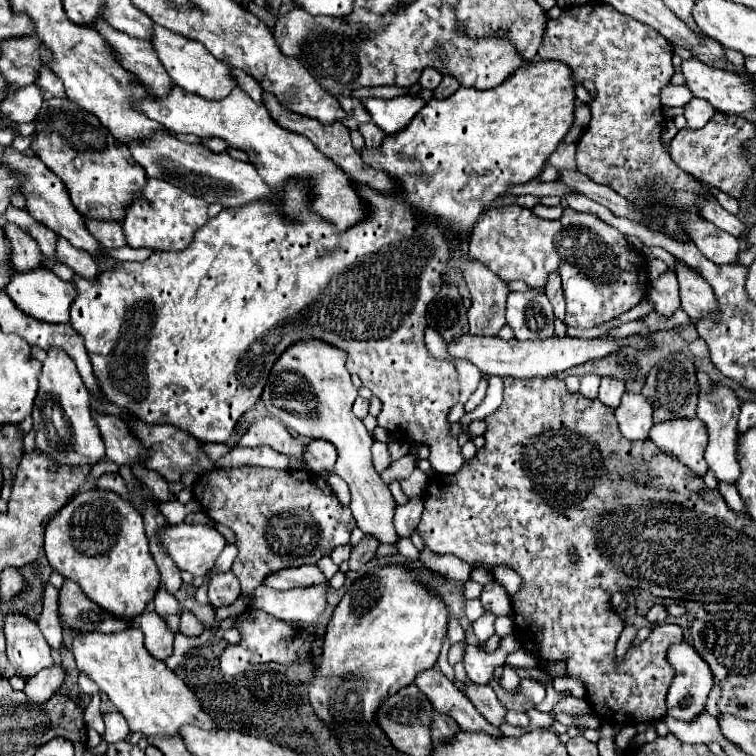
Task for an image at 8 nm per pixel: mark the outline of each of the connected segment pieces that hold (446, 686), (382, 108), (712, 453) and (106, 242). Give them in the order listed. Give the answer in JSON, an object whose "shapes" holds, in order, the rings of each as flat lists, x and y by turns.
{"shapes":[[[429,668,415,678,415,686,429,698,435,710,451,716,465,732,487,732,495,738,501,736,499,728,489,724,471,700,459,692,451,680,447,680,437,668]],[[407,94,393,100,383,98,361,98,363,106,367,108,371,120,385,130,385,134,395,134,405,128,411,118,423,108,425,100,419,94]],[[711,384,711,388,705,394,699,394,699,404,697,404,697,418,701,418,707,424,709,430,709,444,705,450,705,460,709,468,715,472,719,482,735,482,739,478,739,464,737,464,737,414,741,408,741,400,737,394,723,384]],[[85,218,85,226,105,248,125,246,125,234,119,222,101,222,95,218]]]}

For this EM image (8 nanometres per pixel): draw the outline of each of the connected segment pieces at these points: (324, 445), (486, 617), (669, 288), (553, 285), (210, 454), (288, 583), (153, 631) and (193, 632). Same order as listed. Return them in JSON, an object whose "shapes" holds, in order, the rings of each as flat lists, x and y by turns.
{"shapes":[[[313,440,307,446,303,460,309,464,309,468,313,472,319,472,319,470,333,472,333,466,335,466,335,460,337,460,337,450,327,440]],[[485,612,477,622,473,622,473,632,477,634,477,638,479,638,481,642,485,642,487,638,493,636,493,632,495,632,495,628,493,628,495,618,497,618,497,614]],[[667,270,665,274,661,274,657,280,653,280,649,284,647,290,649,298,655,304,655,310,663,316,671,316,679,306,679,284,677,284,677,276,673,270]],[[557,272,549,274,549,282,545,286,545,294,547,294,549,302,553,304,555,318,563,320,565,318,565,298,563,298,563,290,561,290,561,276]],[[201,444,201,448,207,454,207,458,213,462,217,462,221,456,225,456,229,452,227,444]],[[313,564,313,566,297,566,297,568,287,568,279,570,277,574,269,574,265,578,265,586,273,590,289,590,289,588,303,588,303,586,313,586,313,584,325,584,327,578,323,572]],[[143,612,139,616,139,628,145,634,145,648,157,660,167,660,173,654,173,638,175,634,165,624,163,616,157,612]],[[183,612,181,614,181,626,179,632,183,636,199,636,203,632,203,624,191,614,191,612]]]}

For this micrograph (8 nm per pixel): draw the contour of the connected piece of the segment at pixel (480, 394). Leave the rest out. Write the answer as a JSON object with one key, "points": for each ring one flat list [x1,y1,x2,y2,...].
{"points":[[481,380,481,384,479,384,479,388,473,392,473,396,465,402,465,412,471,412,471,410,475,410,481,402,483,402,483,398,485,398,485,392,487,392,487,380]]}

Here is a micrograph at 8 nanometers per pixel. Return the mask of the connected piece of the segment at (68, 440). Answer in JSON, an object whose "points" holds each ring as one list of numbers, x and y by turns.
{"points":[[47,350,47,358,39,374,37,400,33,404,33,430,37,434,37,448,49,454,57,464,93,466,105,458,105,446,101,442,99,428,91,418,89,400,91,396,77,374,75,362,63,350]]}

